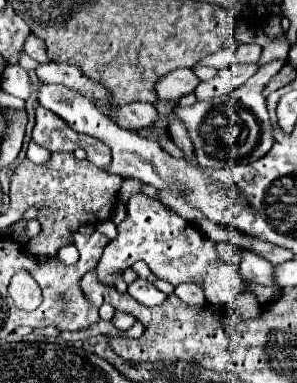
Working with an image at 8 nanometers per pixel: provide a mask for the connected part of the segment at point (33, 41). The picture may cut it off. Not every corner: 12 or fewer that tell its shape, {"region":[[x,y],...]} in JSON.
{"region":[[36,35],[24,43],[26,51],[38,63],[50,61],[46,55],[44,41]]}

